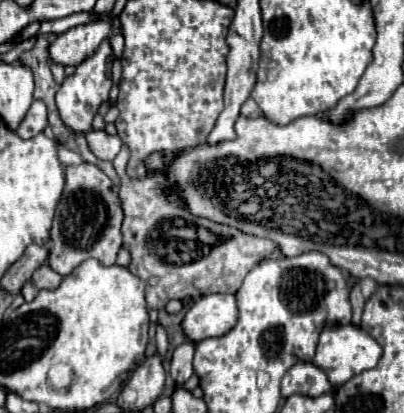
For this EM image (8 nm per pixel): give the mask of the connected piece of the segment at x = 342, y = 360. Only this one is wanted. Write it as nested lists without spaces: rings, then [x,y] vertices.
[[[335,325],[335,327],[325,327],[321,331],[313,363],[325,371],[331,385],[339,387],[345,381],[349,381],[353,375],[359,375],[365,369],[373,369],[381,353],[383,353],[381,345],[365,329],[357,325]]]

